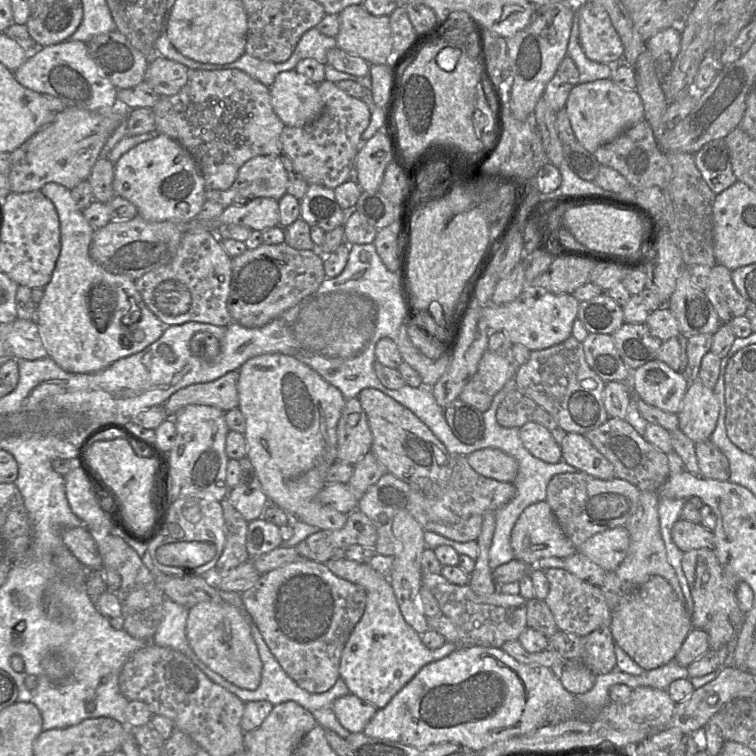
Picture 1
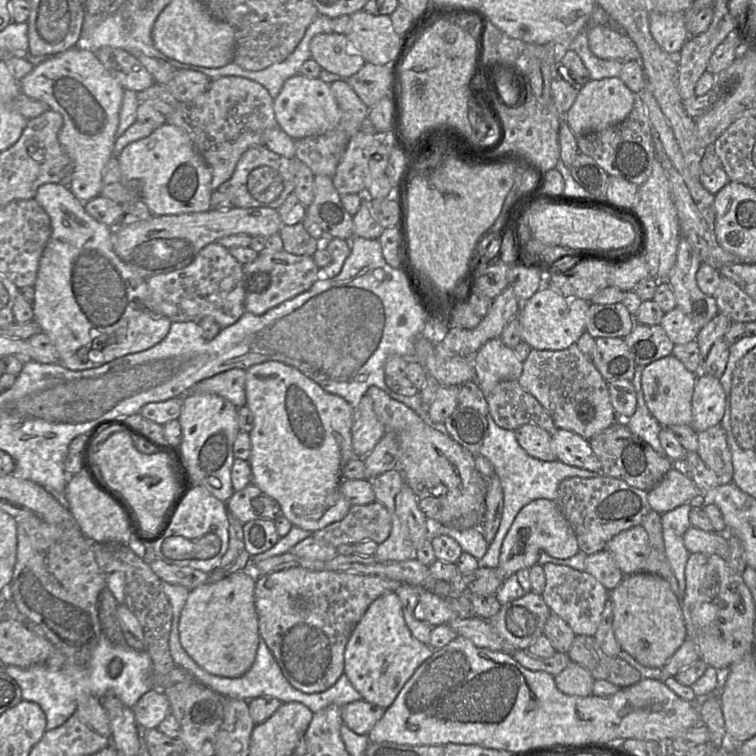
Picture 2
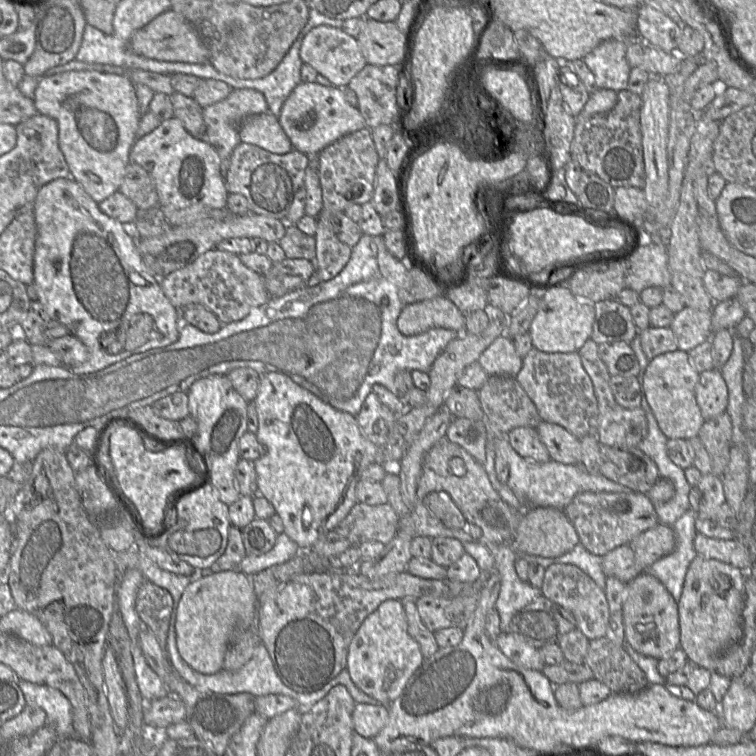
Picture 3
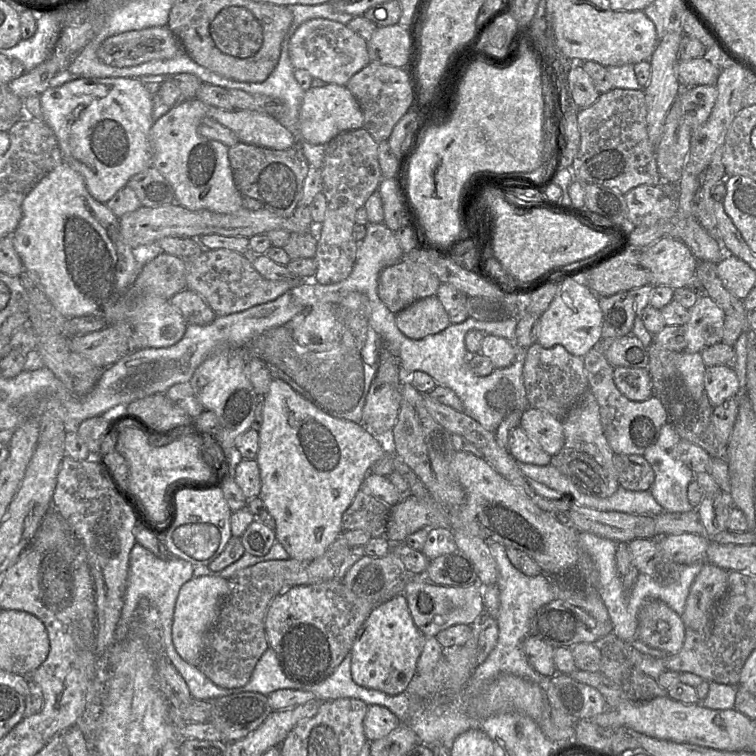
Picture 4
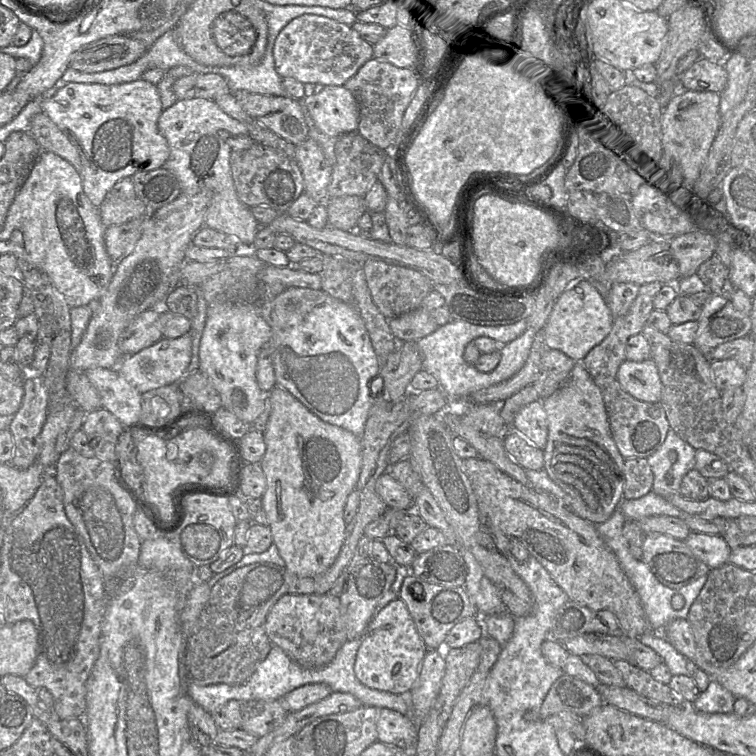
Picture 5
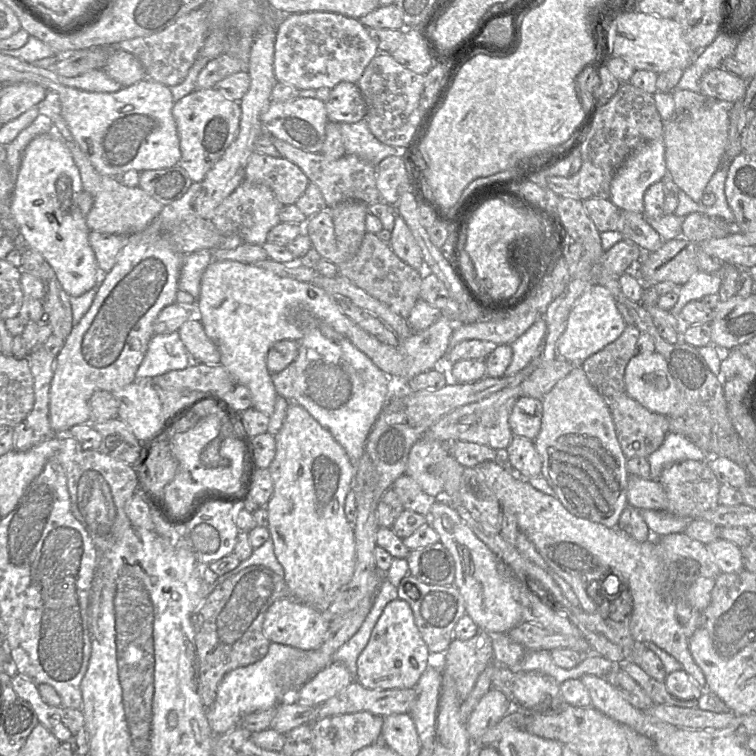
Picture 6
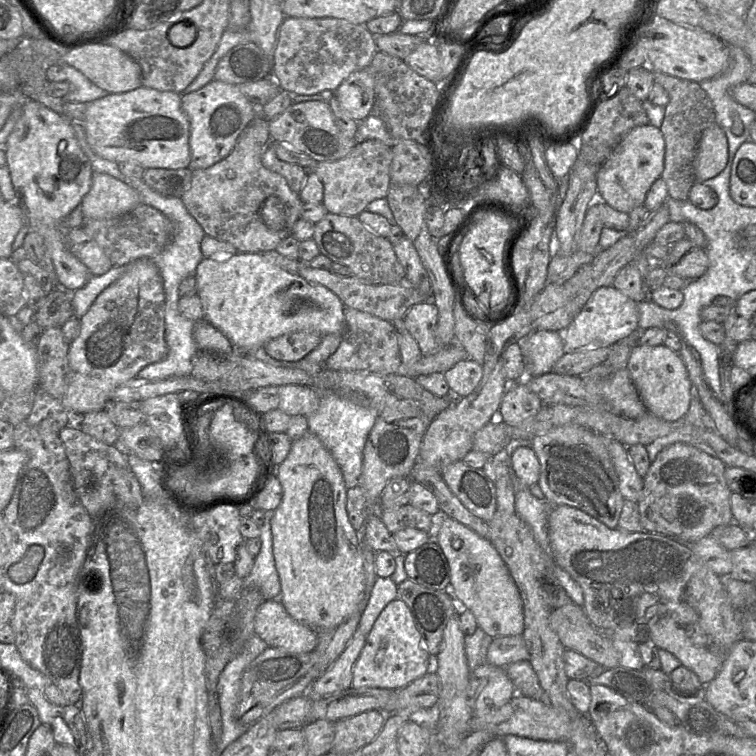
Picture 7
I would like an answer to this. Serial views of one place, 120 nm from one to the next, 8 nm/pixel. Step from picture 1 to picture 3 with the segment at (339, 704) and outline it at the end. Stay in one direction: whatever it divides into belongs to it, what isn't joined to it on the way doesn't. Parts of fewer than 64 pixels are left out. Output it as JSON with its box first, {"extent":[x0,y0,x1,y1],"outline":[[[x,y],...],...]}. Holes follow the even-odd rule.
{"extent":[352,703,388,739],"outline":[[[356,703],[352,714],[353,729],[362,737],[373,739],[385,727],[388,719],[388,707]]]}

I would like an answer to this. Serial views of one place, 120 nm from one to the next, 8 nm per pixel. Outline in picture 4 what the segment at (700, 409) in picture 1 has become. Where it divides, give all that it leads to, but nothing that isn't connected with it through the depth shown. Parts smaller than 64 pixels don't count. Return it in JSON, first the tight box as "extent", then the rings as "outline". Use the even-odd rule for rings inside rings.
{"extent":[704,366,739,407],"outline":[[[728,366],[706,367],[704,389],[709,401],[716,407],[731,397],[739,396],[739,379]]]}

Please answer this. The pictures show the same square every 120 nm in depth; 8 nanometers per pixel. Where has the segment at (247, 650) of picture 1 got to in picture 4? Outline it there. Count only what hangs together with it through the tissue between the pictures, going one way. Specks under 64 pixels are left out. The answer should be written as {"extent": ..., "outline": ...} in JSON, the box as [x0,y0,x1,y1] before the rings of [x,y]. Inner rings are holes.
{"extent":[172,575,228,666],"outline":[[[218,575],[193,577],[181,587],[175,606],[172,640],[177,653],[189,664],[197,666],[204,636],[214,624],[221,602],[228,593],[228,579]]]}

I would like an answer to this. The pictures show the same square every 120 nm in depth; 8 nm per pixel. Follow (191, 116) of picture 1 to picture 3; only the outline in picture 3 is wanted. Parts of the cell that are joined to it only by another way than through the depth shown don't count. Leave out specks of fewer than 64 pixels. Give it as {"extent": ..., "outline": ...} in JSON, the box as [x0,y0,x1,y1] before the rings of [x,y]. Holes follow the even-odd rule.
{"extent":[201,88,269,180],"outline":[[[247,88],[233,89],[225,99],[203,108],[202,116],[206,130],[201,139],[210,144],[217,152],[220,158],[221,174],[224,180],[228,170],[230,156],[234,148],[241,143],[239,127],[242,121],[250,115],[265,112],[269,111],[264,95],[259,91]]]}

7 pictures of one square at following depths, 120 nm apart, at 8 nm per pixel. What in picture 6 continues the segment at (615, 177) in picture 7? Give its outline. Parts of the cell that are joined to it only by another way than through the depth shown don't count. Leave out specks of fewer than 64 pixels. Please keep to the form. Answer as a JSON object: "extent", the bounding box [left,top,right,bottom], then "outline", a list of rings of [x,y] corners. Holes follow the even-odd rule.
{"extent":[609,137,666,214],"outline":[[[662,137],[641,145],[627,157],[611,181],[609,199],[620,210],[643,214],[646,190],[661,181],[666,172],[665,144]]]}

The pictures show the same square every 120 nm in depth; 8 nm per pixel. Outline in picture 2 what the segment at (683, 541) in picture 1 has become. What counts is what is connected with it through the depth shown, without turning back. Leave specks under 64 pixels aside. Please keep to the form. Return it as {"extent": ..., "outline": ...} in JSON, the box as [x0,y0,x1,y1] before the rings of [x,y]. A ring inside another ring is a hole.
{"extent":[683,526,729,559],"outline":[[[690,526],[683,535],[690,553],[716,554],[727,559],[729,553],[728,533],[707,532]]]}

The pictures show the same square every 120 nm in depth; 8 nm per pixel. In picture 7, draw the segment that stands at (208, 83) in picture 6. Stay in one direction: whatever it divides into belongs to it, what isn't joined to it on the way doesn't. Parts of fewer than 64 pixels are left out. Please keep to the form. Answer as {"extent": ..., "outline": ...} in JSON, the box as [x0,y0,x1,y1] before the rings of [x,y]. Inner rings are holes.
{"extent":[214,42,273,85],"outline":[[[253,42],[231,48],[217,63],[214,80],[239,85],[272,75],[273,60]]]}

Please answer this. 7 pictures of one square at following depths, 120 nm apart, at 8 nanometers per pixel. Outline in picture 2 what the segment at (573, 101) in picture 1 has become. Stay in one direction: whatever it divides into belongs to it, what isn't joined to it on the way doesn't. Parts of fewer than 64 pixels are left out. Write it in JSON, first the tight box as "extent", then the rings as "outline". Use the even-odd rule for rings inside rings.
{"extent":[565,77,635,138],"outline":[[[619,77],[590,80],[581,86],[572,107],[565,114],[565,121],[577,138],[619,124],[631,112],[634,100],[635,93]]]}

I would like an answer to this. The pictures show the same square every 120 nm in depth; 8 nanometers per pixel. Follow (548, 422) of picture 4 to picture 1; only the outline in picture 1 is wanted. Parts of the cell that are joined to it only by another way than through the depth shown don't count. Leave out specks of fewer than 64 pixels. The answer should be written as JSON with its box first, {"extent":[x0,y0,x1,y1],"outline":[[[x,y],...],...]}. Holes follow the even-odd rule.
{"extent":[560,433,615,480],"outline":[[[567,433],[560,444],[562,460],[601,480],[615,478],[614,467],[583,434]]]}

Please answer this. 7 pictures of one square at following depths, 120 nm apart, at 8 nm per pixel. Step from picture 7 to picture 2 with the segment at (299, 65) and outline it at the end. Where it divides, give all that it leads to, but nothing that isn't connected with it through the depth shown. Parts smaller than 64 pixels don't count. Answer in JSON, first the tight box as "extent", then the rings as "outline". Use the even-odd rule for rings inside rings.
{"extent":[310,32,365,79],"outline":[[[332,32],[317,34],[310,42],[311,58],[322,69],[348,79],[365,65],[365,60],[350,46],[348,37]]]}

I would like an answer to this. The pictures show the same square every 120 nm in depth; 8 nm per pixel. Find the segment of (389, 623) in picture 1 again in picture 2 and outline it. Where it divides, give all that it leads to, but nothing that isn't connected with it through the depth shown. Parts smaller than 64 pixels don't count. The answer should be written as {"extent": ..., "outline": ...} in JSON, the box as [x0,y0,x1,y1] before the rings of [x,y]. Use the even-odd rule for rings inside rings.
{"extent":[344,592,434,709],"outline":[[[396,592],[386,593],[371,603],[354,628],[344,652],[344,674],[365,701],[387,709],[392,705],[416,669],[434,651],[429,645],[419,642],[412,636],[405,623],[401,601]]]}

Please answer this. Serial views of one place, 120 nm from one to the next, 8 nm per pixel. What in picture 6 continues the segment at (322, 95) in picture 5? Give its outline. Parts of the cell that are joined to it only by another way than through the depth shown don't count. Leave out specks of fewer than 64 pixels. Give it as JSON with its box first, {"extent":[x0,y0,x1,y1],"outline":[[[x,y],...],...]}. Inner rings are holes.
{"extent":[325,82,367,123],"outline":[[[340,82],[330,90],[329,100],[325,103],[328,120],[335,123],[357,123],[364,119],[367,114],[365,100],[357,84]]]}

